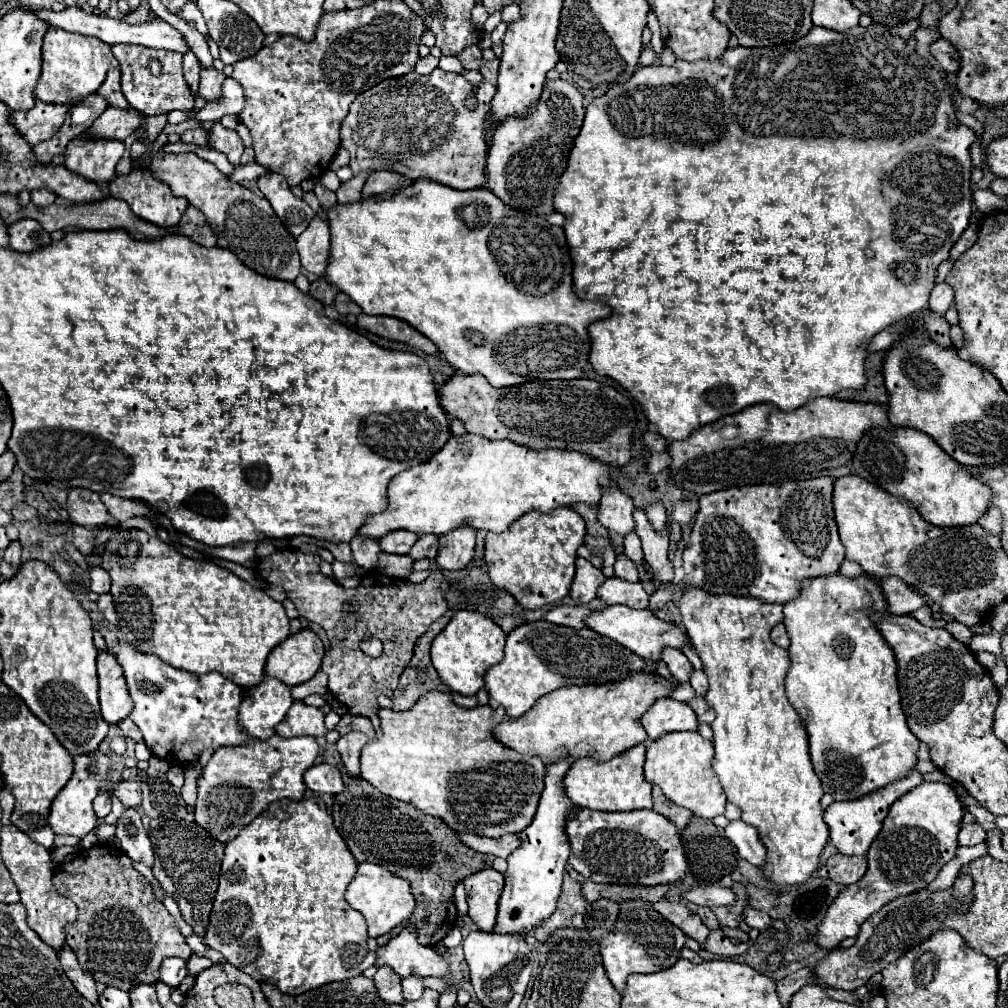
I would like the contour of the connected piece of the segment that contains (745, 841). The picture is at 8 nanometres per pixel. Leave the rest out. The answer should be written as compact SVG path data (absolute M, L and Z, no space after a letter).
M732 820L724 828L724 832L726 838L738 848L740 858L746 858L754 866L764 864L764 844L760 844L760 838L756 836L756 828L744 824L742 820Z

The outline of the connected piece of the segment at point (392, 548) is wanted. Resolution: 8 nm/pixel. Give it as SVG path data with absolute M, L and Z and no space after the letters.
M394 530L380 538L380 548L382 548L382 552L390 552L390 554L408 554L416 540L418 540L418 536L414 532Z

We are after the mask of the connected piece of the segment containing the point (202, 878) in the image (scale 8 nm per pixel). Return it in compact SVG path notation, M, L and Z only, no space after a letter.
M176 818L164 820L156 830L152 830L150 842L156 858L152 868L154 876L158 878L166 894L176 900L186 922L194 928L198 936L202 936L218 888L218 872L224 856L224 846L208 832L204 832L204 828L200 828L196 822L188 824Z

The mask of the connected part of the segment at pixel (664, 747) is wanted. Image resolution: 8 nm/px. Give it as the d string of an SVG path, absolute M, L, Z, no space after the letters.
M668 732L656 740L646 742L644 774L650 782L658 784L668 800L688 808L700 818L714 818L724 814L726 794L720 786L716 772L712 770L714 744L704 740L698 732Z

